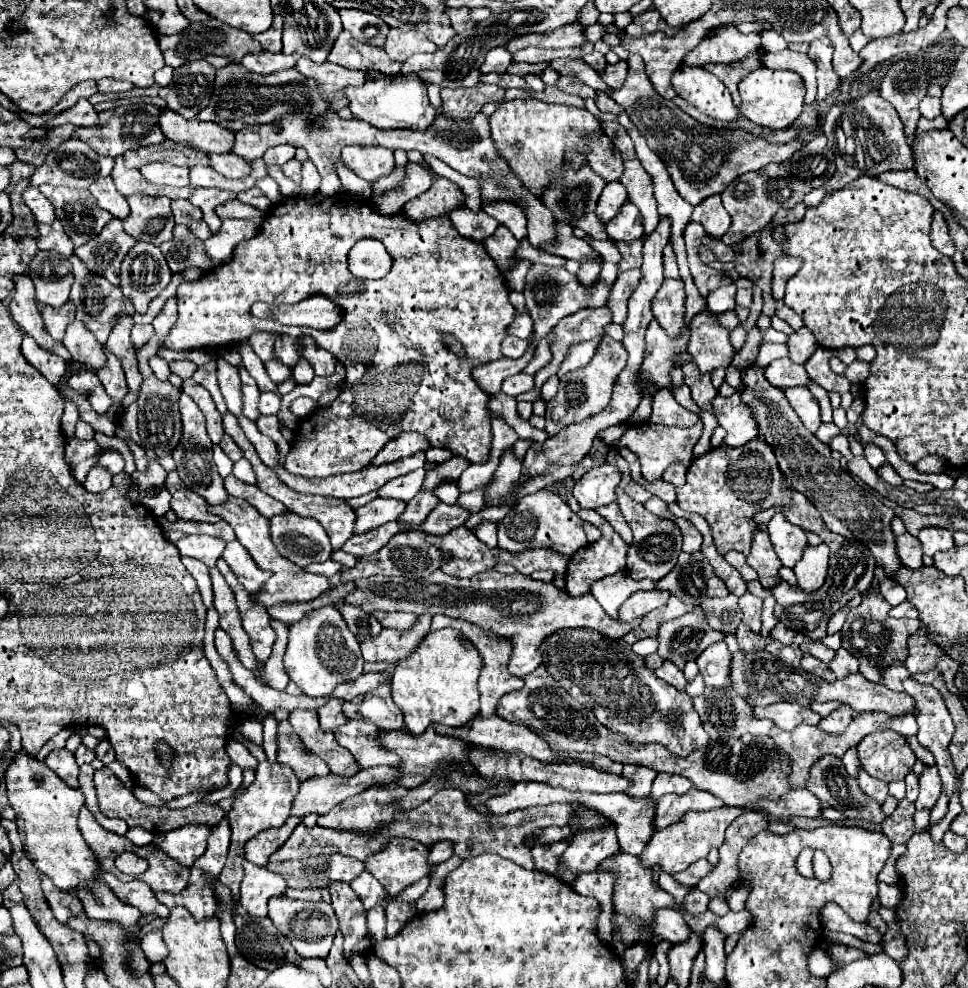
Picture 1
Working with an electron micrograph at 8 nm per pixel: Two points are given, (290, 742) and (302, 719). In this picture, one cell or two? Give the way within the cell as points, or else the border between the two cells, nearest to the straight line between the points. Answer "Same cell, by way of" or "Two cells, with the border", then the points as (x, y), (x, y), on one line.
Two cells, with the border (288, 720), (295, 734), (301, 738), (306, 751), (311, 751), (314, 755), (318, 756), (318, 759), (324, 760), (326, 767), (329, 767), (330, 774)

